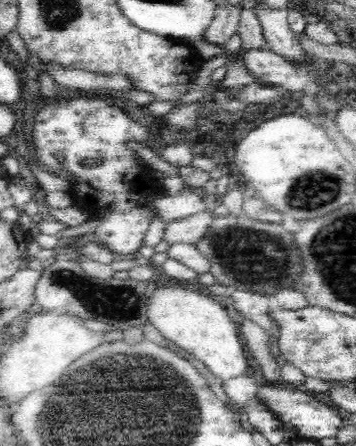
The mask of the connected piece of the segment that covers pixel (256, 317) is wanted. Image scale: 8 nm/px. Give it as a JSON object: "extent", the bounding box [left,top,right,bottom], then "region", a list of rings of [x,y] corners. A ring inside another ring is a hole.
{"extent":[232,290,277,337],"region":[[[234,290],[232,302],[234,302],[234,308],[238,308],[238,312],[244,314],[246,319],[256,321],[260,326],[270,331],[270,334],[274,337],[277,327],[268,316],[269,297],[260,292]]]}

